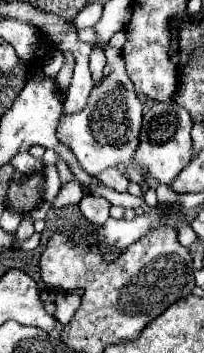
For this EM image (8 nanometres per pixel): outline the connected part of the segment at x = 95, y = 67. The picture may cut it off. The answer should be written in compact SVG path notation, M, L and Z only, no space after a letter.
M92 49L92 55L90 55L90 71L92 71L94 87L96 87L98 83L102 83L102 79L104 79L104 75L102 75L104 65L106 65L104 51L102 51L102 49Z

